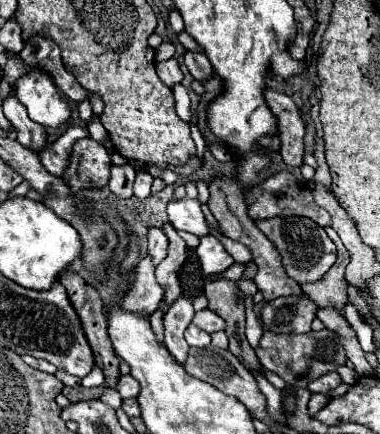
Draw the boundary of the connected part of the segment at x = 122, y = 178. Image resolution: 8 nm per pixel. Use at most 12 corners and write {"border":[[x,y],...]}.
{"border":[[131,163],[111,167],[109,189],[119,199],[133,195]]}

